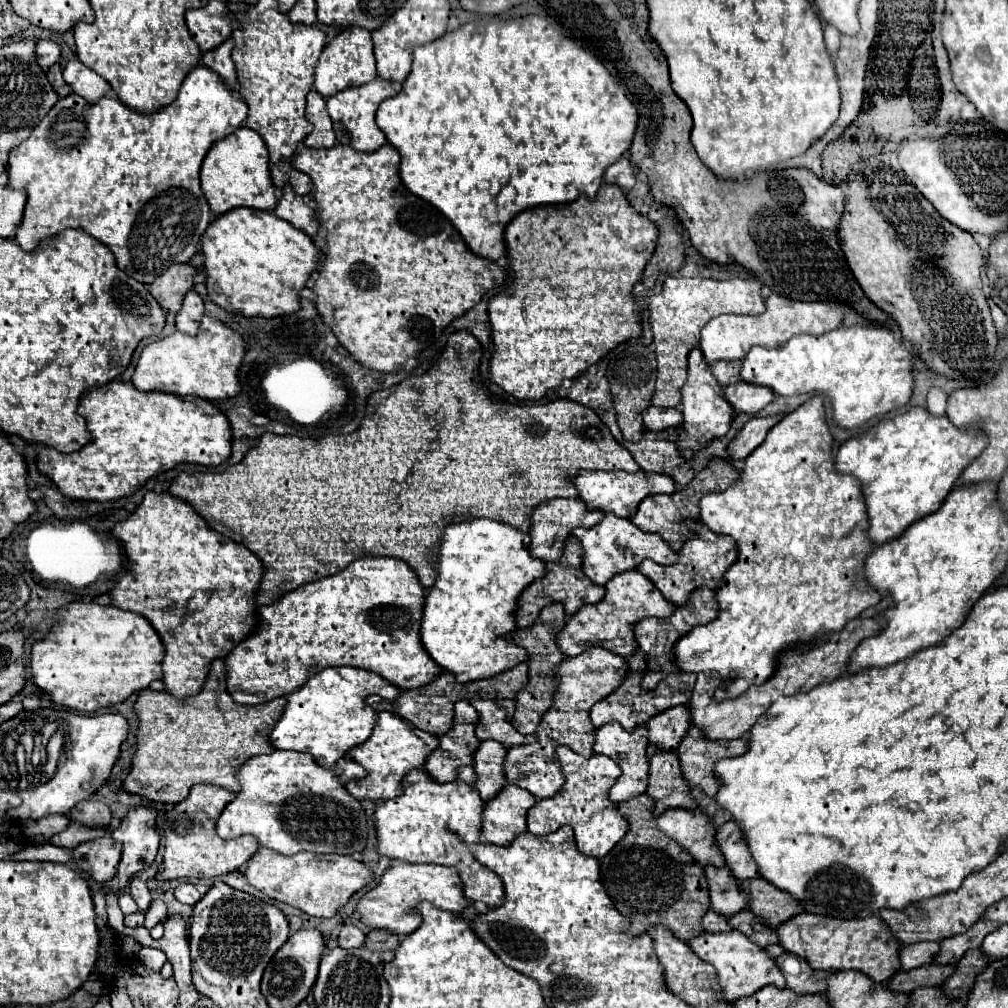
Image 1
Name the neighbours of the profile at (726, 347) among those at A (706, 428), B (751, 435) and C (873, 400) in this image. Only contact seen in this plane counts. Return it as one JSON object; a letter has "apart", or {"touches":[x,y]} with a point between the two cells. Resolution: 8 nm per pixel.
{"A":{"touches":[704,356]},"B":"apart","C":{"touches":[789,339]}}

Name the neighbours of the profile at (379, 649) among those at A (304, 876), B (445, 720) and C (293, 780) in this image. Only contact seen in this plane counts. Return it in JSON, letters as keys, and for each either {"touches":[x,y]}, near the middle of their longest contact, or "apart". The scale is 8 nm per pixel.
{"A":"apart","B":{"touches":[423,685]},"C":"apart"}

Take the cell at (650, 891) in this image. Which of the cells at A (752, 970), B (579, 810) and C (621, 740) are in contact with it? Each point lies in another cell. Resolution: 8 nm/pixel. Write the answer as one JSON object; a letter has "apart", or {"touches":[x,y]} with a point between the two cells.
{"A":{"touches":[697,936]},"B":{"touches":[624,834]},"C":{"touches":[631,799]}}

